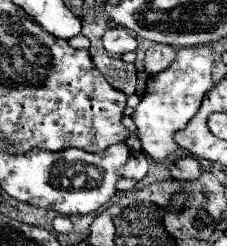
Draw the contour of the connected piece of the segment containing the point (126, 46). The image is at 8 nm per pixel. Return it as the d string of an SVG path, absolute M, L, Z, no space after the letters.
M111 27L107 29L107 33L103 35L103 45L109 53L127 53L127 51L135 51L137 49L137 39L121 27Z

